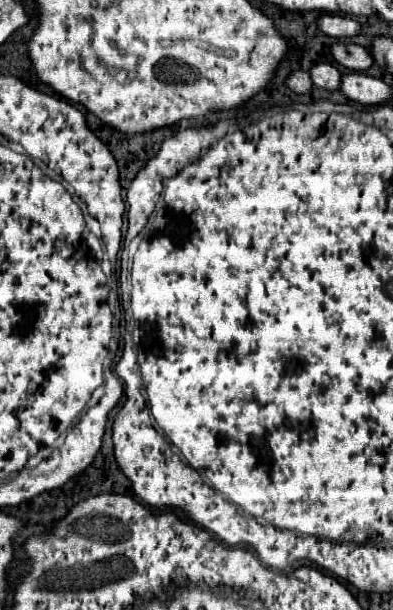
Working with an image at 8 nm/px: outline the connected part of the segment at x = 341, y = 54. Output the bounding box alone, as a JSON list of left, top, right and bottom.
[331,42,373,72]

